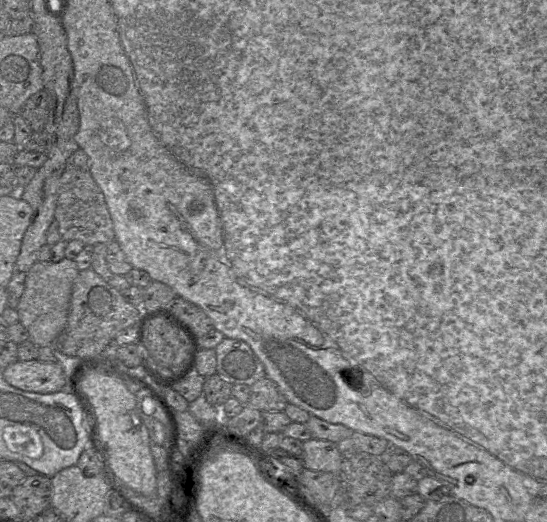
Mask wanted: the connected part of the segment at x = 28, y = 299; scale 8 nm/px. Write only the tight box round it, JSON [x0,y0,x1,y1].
[16,258,79,346]

